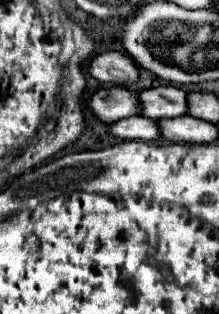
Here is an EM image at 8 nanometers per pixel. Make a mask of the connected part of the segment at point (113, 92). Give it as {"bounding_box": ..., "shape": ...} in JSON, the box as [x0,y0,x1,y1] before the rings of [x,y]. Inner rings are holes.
{"bounding_box":[89,86,139,124],"shape":[[[109,86],[109,88],[97,90],[91,96],[89,106],[91,106],[93,114],[101,122],[107,122],[107,124],[139,114],[137,90],[129,90],[125,86]]]}

